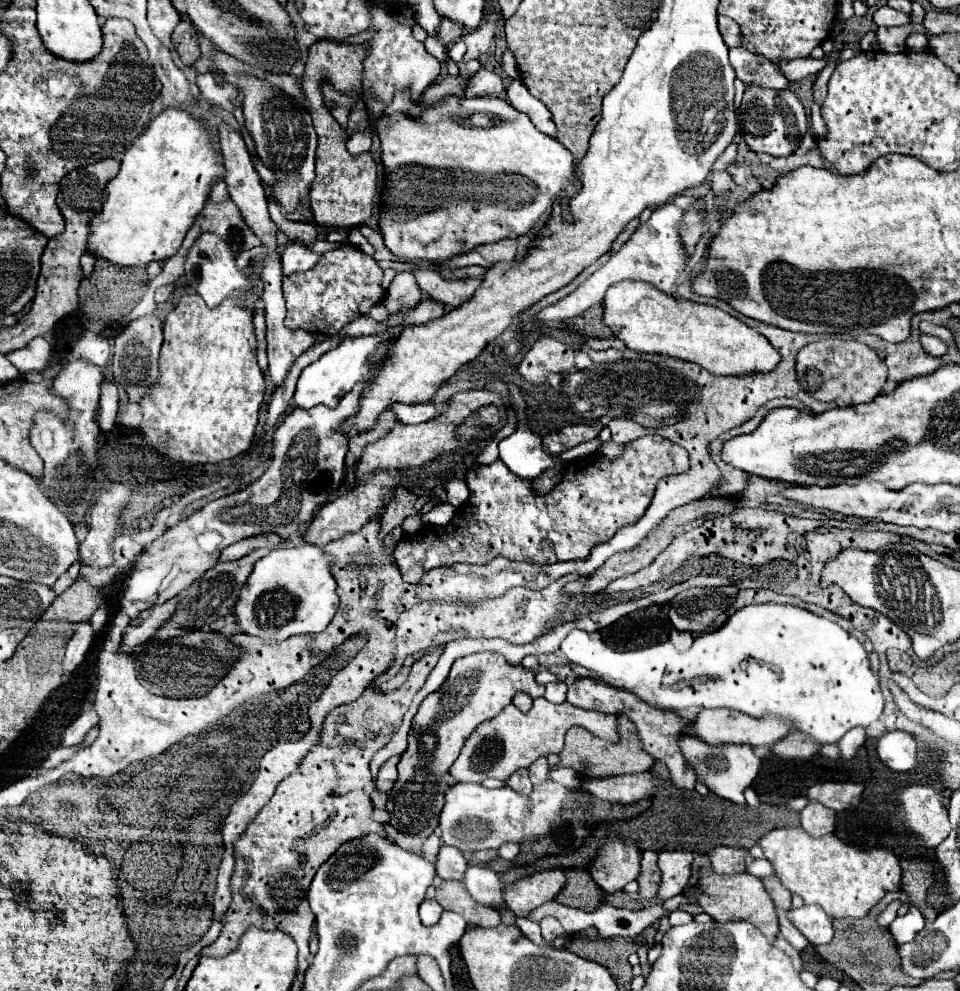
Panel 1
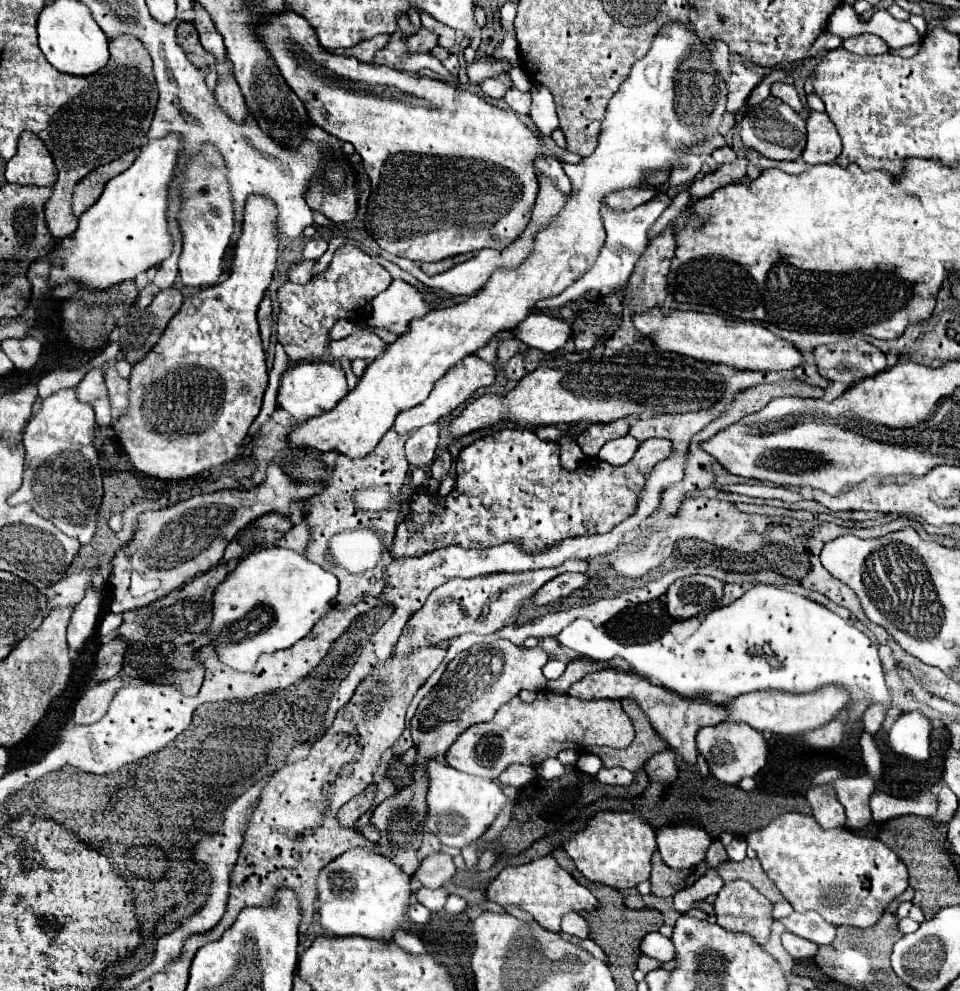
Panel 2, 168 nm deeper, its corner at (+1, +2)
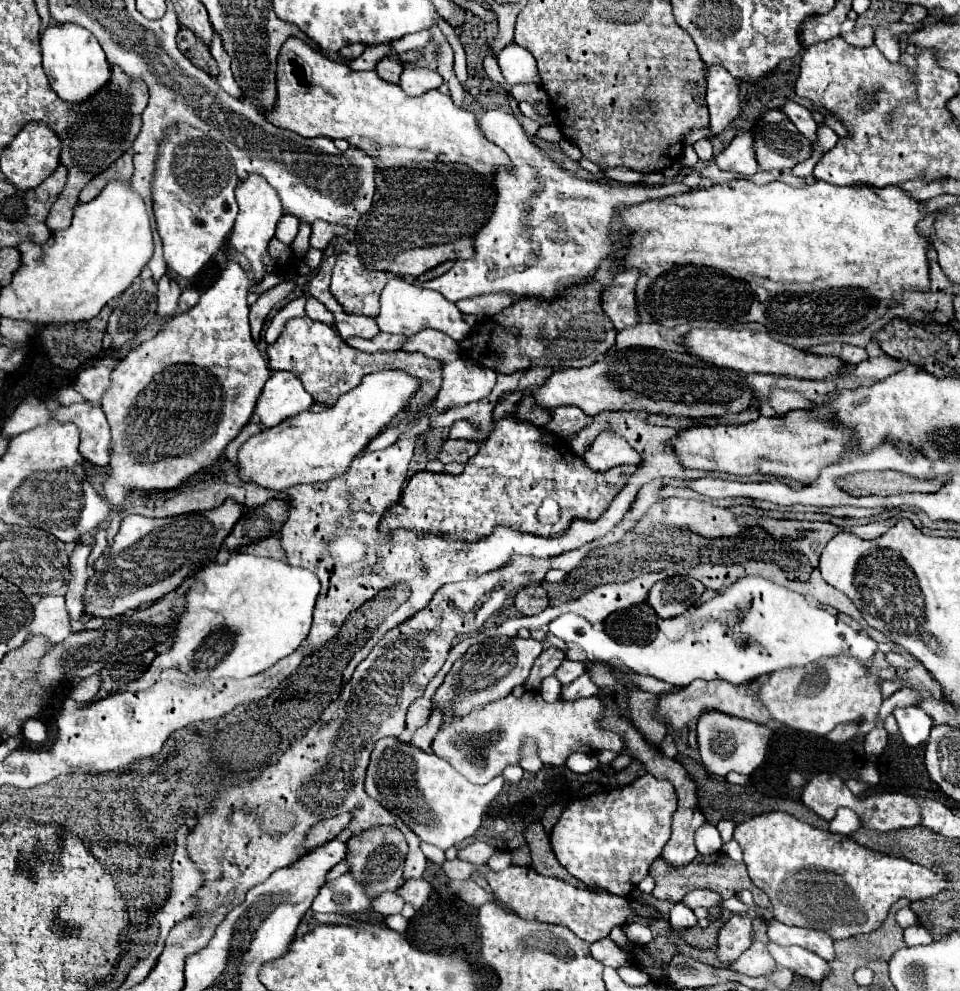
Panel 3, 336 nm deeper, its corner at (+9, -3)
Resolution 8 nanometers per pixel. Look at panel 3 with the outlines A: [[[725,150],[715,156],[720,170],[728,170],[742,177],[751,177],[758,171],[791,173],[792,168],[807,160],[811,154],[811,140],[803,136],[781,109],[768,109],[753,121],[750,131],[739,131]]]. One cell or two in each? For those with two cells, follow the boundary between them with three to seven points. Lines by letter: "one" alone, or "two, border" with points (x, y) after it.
A: two, border (750, 130), (754, 156), (760, 169)

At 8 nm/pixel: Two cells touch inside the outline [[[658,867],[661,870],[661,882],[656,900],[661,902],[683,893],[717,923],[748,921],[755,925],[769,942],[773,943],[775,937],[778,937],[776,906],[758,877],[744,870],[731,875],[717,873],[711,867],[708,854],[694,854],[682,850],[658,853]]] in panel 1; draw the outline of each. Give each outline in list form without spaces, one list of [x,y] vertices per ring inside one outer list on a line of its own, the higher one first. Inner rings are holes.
[[[682,850],[658,853],[658,867],[661,870],[661,882],[656,900],[663,901],[682,894],[691,875],[694,853]]]
[[[703,853],[694,854],[691,869],[691,875],[687,886],[684,887],[683,895],[689,897],[693,904],[699,905],[704,913],[710,915],[717,923],[748,921],[755,925],[769,942],[775,941],[779,932],[778,915],[776,906],[767,894],[762,880],[744,870],[739,870],[731,875],[717,873],[711,867],[709,855]]]

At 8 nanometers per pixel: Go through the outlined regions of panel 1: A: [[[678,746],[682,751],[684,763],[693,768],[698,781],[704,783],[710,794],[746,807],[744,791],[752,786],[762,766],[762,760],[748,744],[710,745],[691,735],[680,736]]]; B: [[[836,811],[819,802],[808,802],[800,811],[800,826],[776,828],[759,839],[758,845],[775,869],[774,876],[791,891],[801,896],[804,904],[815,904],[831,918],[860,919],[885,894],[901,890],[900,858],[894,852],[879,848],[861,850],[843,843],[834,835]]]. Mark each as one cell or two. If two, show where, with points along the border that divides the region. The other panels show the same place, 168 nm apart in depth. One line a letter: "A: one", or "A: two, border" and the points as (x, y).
A: one
B: two, border (800, 825), (812, 836), (820, 836), (827, 833), (833, 834)

